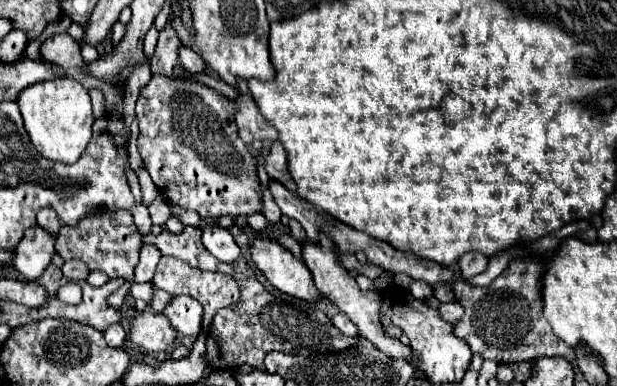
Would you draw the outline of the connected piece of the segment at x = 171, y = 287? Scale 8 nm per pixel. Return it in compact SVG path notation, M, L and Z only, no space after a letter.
M160 257L158 261L158 267L156 267L156 273L152 277L152 283L158 287L158 289L164 289L168 291L170 295L190 295L194 297L196 301L200 301L200 305L204 307L204 331L208 333L210 329L210 323L216 315L218 309L222 307L230 307L238 301L238 283L230 277L230 275L224 275L224 273L212 273L212 271L202 271L202 269L194 269L190 265L186 265L184 261L178 261L174 257Z

